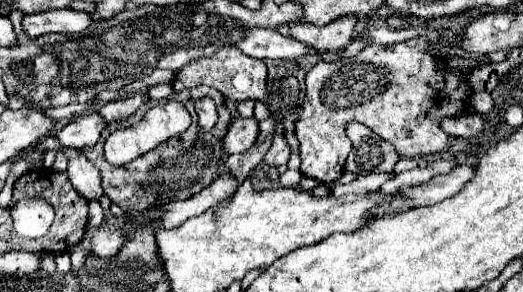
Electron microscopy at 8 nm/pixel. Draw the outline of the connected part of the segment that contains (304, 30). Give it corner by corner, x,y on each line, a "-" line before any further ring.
357,16
337,18
325,26
313,26
311,22
297,22
291,26
291,36
301,40
319,52
327,50
343,50
353,40
353,28
357,24

